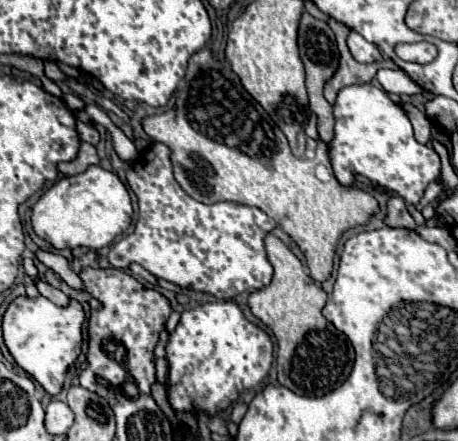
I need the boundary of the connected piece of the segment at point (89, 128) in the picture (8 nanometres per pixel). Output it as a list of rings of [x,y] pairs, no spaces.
[[[76,117],[76,131],[78,131],[80,139],[82,139],[82,141],[86,141],[86,143],[90,143],[90,145],[96,145],[96,143],[100,141],[100,135],[98,135],[96,127],[94,127],[94,125],[90,125],[90,123],[80,121],[78,117]]]

